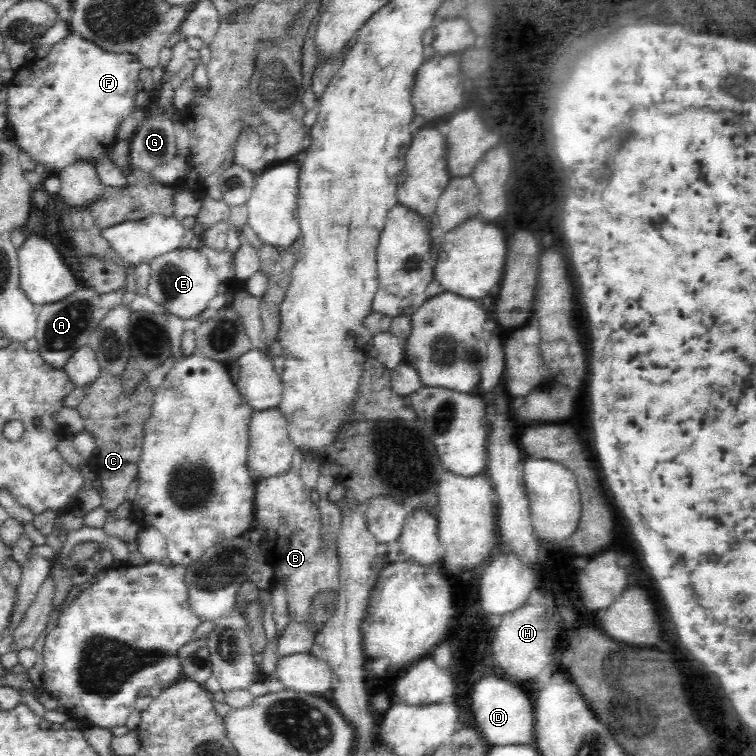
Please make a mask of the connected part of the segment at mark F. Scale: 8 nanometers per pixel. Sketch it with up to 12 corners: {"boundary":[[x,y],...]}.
{"boundary":[[76,34],[7,83],[13,140],[62,170],[109,157],[134,54]]}

